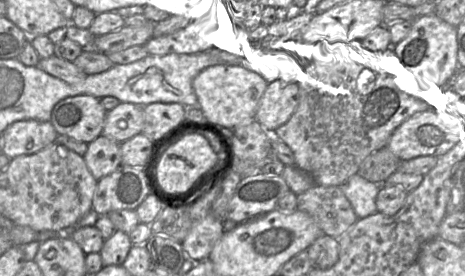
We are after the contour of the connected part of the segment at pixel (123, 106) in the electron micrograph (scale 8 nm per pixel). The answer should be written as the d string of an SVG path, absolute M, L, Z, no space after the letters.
M121 102L107 112L102 135L118 143L143 133L144 106Z

